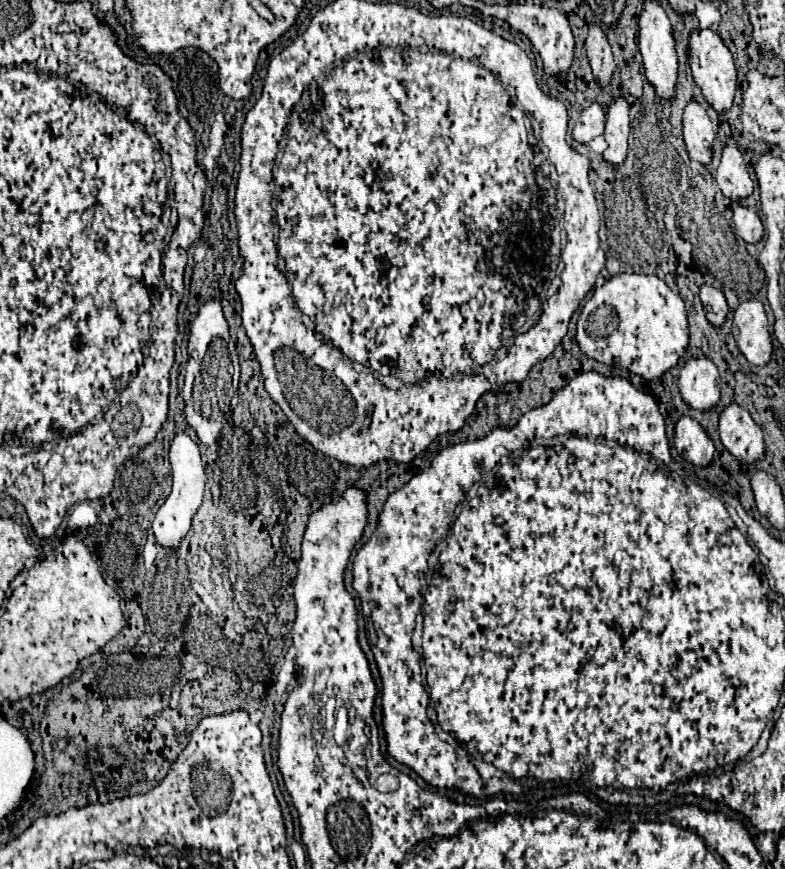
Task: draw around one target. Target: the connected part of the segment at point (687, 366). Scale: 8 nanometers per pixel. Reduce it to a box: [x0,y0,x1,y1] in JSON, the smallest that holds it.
[678,357,720,411]

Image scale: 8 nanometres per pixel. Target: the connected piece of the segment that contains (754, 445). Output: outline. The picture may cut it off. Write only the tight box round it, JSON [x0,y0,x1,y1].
[720,405,766,465]

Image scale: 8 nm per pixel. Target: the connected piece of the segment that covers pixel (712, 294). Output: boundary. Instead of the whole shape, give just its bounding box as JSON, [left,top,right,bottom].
[700,285,728,327]

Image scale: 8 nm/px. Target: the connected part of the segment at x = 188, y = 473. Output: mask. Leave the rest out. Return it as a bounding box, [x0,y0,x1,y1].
[152,431,206,551]

